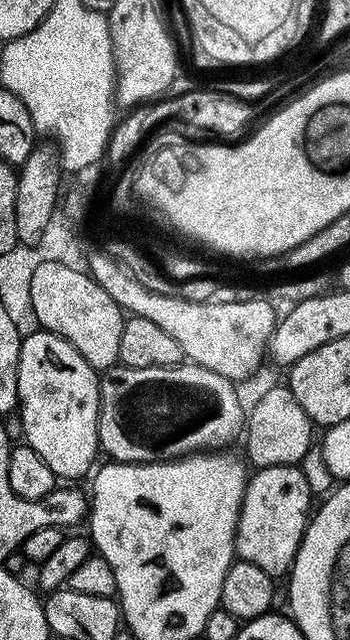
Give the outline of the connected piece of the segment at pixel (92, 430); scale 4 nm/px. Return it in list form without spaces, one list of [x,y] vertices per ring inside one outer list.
[[[35,332],[20,342],[18,418],[24,424],[23,440],[46,459],[57,478],[80,477],[97,464],[96,453],[101,452],[100,377],[69,341],[57,333]]]

